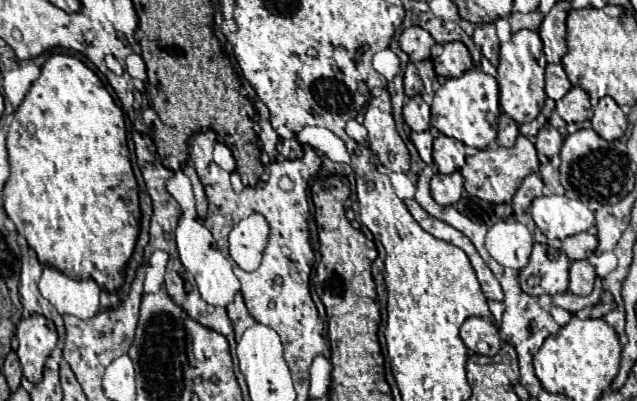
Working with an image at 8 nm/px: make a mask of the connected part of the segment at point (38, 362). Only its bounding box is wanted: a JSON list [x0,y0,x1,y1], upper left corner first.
[16,315,58,383]

